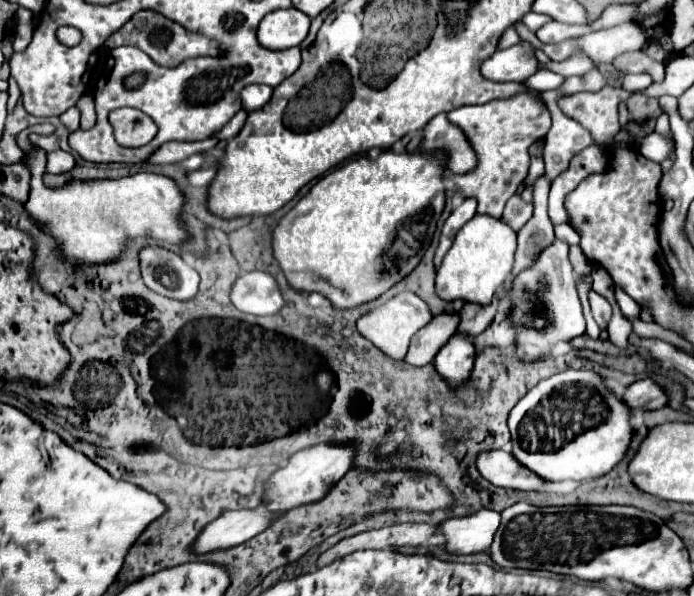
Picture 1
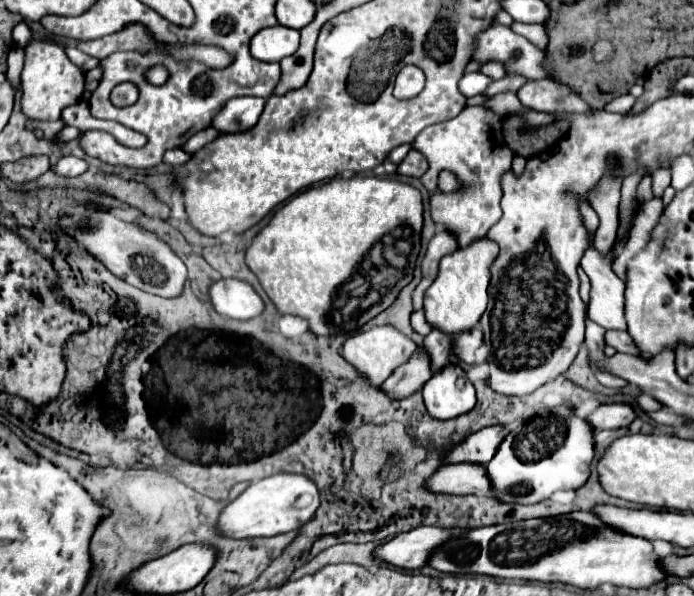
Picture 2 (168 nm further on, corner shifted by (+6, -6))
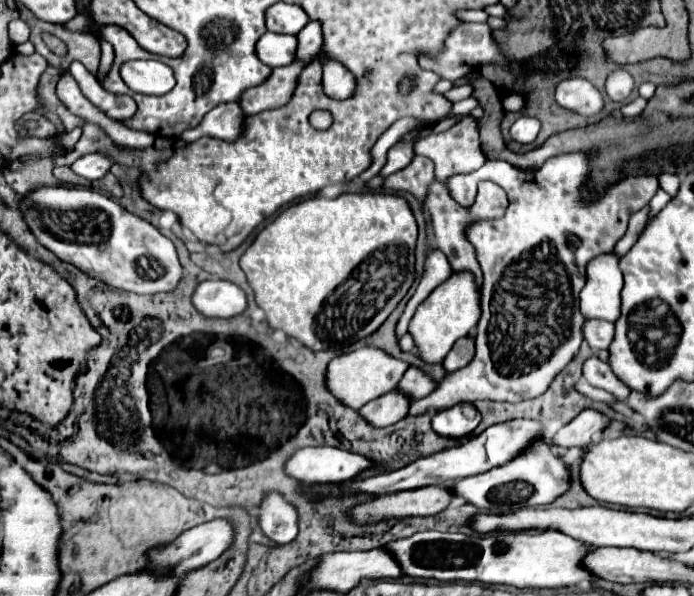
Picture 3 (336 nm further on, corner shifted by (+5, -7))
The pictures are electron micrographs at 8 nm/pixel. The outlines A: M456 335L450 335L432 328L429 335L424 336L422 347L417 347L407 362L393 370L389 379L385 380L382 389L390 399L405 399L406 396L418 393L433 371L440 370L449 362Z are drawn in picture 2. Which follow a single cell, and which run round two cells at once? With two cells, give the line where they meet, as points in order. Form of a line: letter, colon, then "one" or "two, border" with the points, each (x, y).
A: two, border (422, 347), (429, 357), (429, 363), (433, 370)

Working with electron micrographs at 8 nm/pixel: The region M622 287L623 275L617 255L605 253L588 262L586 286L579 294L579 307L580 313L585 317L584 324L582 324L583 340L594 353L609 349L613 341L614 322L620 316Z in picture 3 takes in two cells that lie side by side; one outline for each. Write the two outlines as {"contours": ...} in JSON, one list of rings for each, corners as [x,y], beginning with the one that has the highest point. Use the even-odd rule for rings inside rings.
{"contours":[[[[605,253],[588,262],[586,286],[579,294],[582,316],[616,322],[620,316],[622,287],[617,255]]],[[[585,319],[582,324],[583,340],[594,353],[609,349],[615,331],[614,322],[603,319]]]]}

